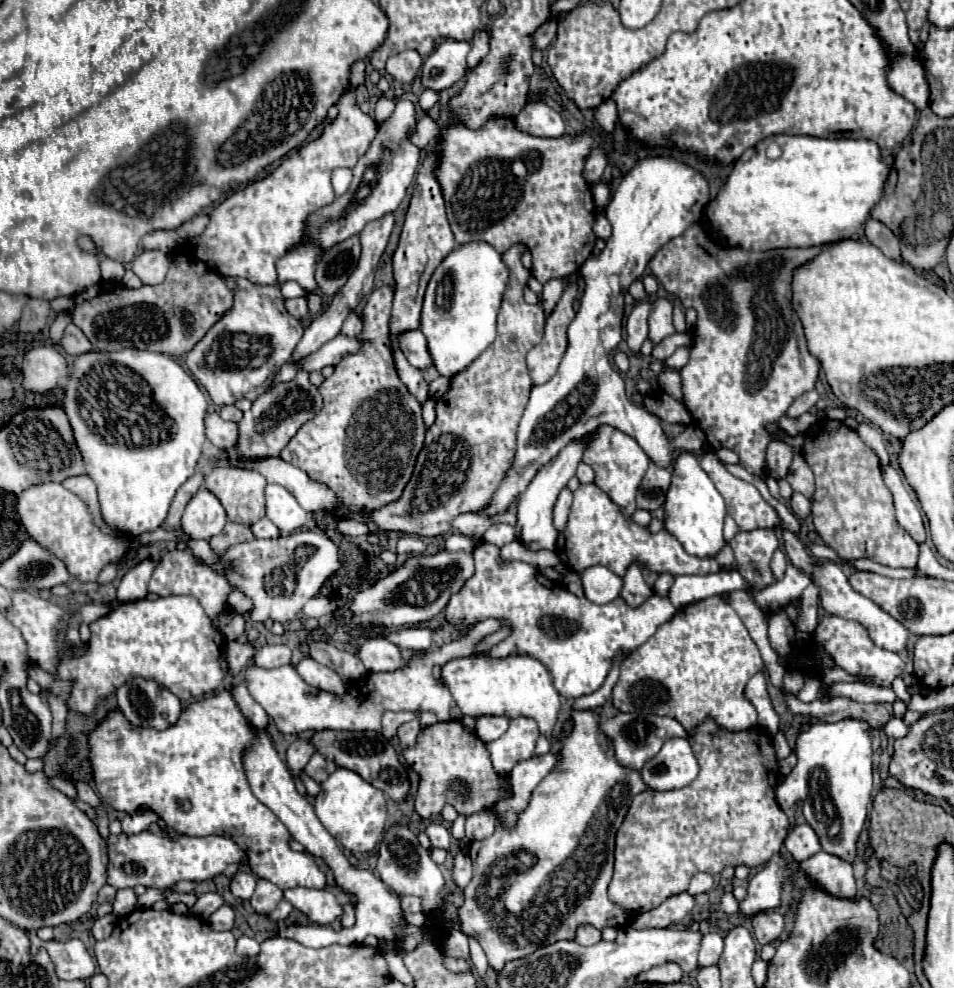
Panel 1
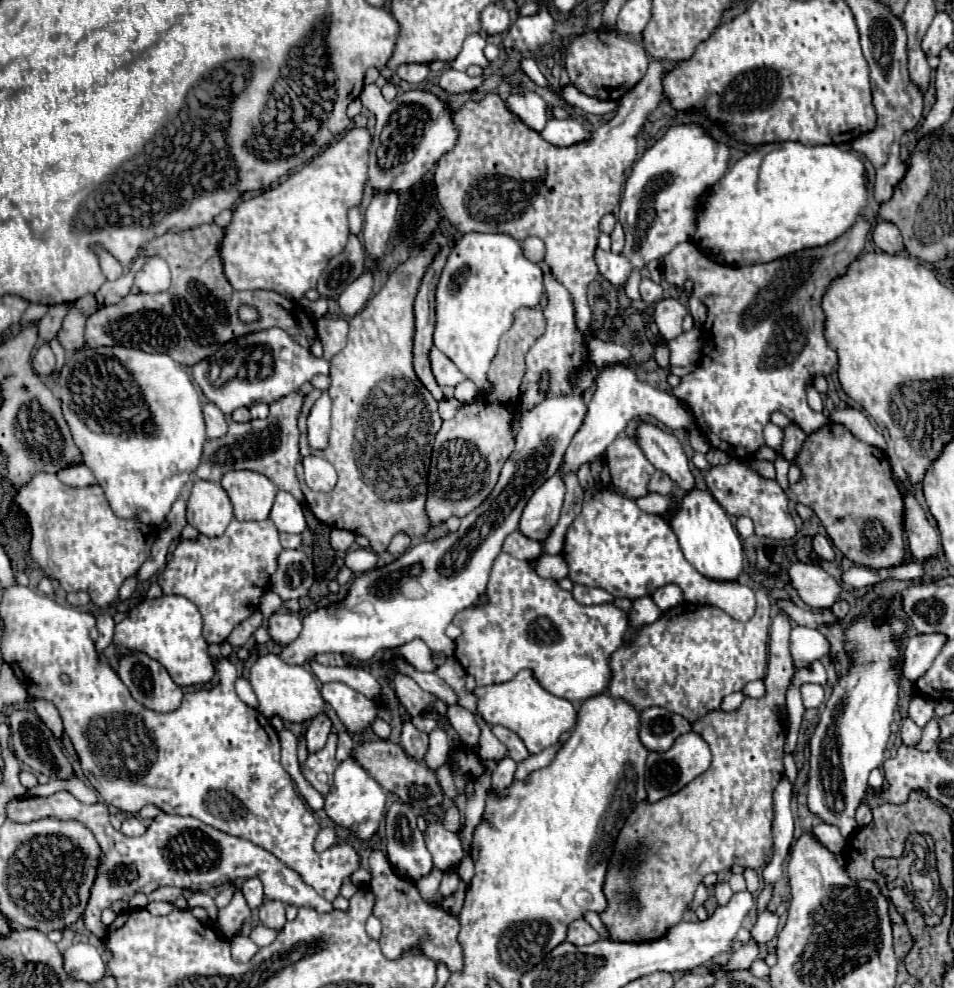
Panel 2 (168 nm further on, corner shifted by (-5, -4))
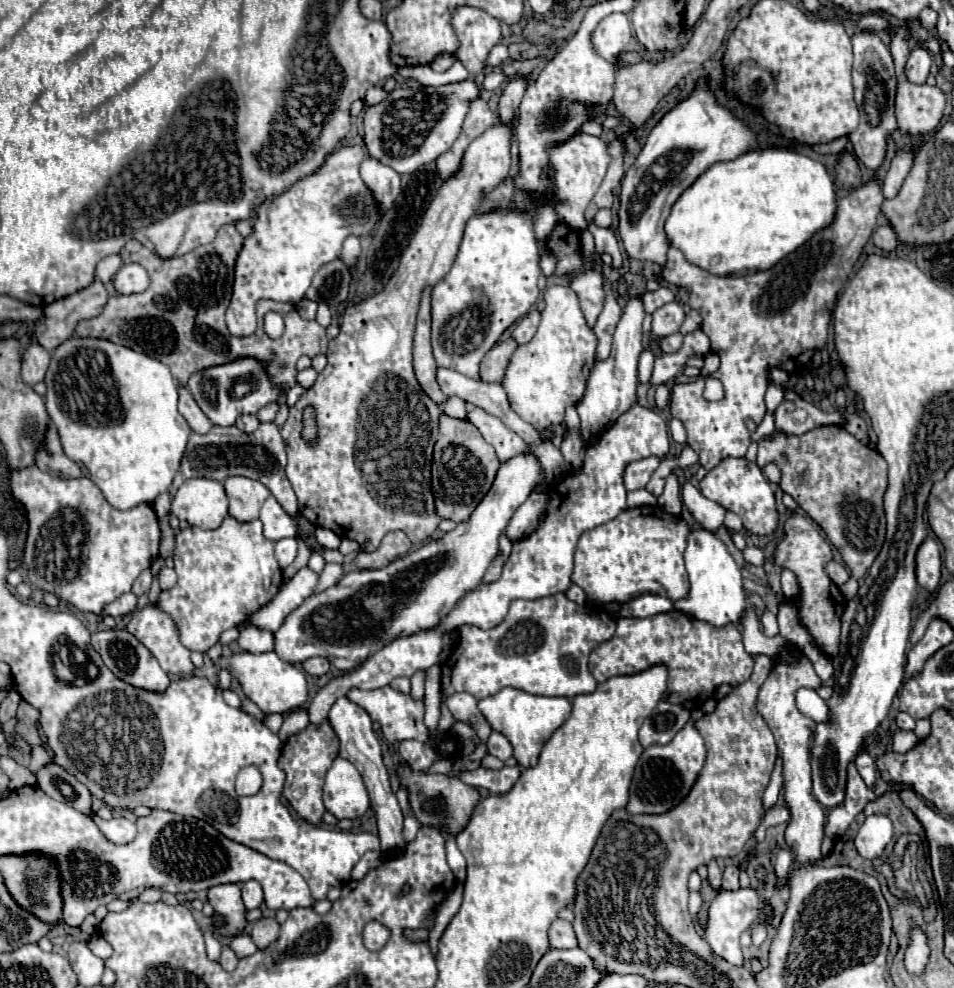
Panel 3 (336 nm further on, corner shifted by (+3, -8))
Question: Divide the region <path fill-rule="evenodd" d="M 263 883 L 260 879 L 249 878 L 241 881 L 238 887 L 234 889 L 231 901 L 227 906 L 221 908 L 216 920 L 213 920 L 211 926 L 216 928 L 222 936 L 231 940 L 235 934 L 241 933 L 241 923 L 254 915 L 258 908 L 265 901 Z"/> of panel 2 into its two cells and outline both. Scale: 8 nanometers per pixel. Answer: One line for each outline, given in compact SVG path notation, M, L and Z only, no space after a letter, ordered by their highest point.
M249 878L241 881L238 887L241 888L244 898L248 903L248 907L250 907L252 911L257 912L258 908L261 907L261 904L264 903L263 901L265 901L266 898L261 880L257 878Z
M237 887L234 889L229 904L221 908L216 920L210 923L222 936L231 940L235 934L241 933L242 929L239 929L239 927L241 927L241 923L243 923L249 915L254 915L254 911L248 907L241 888Z

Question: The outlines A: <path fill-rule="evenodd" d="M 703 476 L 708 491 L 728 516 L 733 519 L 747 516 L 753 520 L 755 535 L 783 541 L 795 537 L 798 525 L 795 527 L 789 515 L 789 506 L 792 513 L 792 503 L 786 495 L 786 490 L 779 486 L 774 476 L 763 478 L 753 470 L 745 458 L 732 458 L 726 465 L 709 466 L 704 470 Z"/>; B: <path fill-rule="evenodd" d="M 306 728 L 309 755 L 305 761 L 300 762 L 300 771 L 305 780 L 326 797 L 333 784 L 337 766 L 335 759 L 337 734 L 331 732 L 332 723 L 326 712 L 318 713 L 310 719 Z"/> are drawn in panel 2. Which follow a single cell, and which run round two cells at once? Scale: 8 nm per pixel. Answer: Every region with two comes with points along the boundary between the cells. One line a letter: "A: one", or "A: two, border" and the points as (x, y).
A: one
B: two, border (331, 732), (321, 748), (309, 753)

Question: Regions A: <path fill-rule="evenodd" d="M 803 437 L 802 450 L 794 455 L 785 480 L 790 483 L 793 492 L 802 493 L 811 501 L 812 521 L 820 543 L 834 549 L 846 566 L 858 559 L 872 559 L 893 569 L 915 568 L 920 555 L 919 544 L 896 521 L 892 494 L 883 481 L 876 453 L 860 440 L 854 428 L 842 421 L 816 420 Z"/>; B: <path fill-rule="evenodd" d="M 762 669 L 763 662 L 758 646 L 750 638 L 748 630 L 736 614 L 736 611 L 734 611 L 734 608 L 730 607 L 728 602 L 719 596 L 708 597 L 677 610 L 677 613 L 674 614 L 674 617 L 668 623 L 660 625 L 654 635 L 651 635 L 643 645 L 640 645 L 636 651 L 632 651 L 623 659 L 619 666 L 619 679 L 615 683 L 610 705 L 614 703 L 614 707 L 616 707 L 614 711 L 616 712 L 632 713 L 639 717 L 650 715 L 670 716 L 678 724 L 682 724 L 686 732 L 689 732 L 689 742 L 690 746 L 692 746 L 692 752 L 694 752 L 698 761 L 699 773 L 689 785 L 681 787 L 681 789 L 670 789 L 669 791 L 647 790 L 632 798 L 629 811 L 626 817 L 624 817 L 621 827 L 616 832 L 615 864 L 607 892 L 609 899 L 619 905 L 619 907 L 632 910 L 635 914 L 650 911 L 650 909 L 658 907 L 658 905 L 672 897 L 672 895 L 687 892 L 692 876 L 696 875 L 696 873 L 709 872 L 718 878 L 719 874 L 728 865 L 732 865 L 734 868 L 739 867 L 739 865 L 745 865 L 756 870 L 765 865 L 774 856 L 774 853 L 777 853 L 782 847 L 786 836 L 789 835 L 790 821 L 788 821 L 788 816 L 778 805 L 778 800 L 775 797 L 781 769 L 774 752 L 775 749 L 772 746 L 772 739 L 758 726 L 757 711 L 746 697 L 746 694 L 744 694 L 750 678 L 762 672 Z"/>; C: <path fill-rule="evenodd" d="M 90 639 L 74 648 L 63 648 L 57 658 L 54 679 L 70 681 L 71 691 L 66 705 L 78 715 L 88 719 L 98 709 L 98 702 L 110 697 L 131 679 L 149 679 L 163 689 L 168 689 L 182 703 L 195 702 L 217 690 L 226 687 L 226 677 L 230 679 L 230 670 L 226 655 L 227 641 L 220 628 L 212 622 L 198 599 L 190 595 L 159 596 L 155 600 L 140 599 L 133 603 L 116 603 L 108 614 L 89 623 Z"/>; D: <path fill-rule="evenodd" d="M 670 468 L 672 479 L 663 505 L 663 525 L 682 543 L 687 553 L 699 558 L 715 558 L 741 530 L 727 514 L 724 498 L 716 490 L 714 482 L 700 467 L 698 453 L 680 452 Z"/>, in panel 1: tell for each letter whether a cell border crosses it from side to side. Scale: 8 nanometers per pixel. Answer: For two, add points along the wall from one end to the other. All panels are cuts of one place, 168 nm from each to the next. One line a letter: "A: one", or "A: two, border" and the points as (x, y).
A: two, border (801, 452), (800, 454), (813, 472), (815, 489), (812, 502)
B: two, border (757, 726), (739, 731), (722, 730), (708, 717), (689, 732)
C: one
D: two, border (726, 513), (723, 519), (722, 535), (727, 543)

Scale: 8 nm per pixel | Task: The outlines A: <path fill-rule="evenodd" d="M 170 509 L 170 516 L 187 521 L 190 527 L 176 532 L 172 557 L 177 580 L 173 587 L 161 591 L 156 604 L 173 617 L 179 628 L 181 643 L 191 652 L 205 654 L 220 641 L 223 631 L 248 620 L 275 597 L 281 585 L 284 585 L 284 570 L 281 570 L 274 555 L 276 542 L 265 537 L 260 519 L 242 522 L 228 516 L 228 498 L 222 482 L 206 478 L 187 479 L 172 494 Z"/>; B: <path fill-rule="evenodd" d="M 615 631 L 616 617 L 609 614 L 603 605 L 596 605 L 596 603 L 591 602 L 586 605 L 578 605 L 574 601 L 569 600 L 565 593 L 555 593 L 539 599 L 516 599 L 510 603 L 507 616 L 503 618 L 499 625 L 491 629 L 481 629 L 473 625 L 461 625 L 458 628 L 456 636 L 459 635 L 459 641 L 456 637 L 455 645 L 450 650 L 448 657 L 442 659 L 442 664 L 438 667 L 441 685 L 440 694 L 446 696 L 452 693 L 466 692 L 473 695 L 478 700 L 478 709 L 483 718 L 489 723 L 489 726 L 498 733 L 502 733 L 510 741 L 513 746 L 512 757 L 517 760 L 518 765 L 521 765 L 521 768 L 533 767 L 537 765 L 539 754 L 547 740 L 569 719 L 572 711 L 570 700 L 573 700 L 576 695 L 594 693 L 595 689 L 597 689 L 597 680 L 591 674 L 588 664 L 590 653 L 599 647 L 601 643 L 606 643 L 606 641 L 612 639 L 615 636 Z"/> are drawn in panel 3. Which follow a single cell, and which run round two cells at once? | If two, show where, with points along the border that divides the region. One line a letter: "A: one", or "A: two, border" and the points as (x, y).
A: two, border (227, 515), (214, 529), (190, 526)
B: two, border (570, 699), (565, 696), (531, 694), (515, 686), (504, 686), (493, 694), (478, 700)

